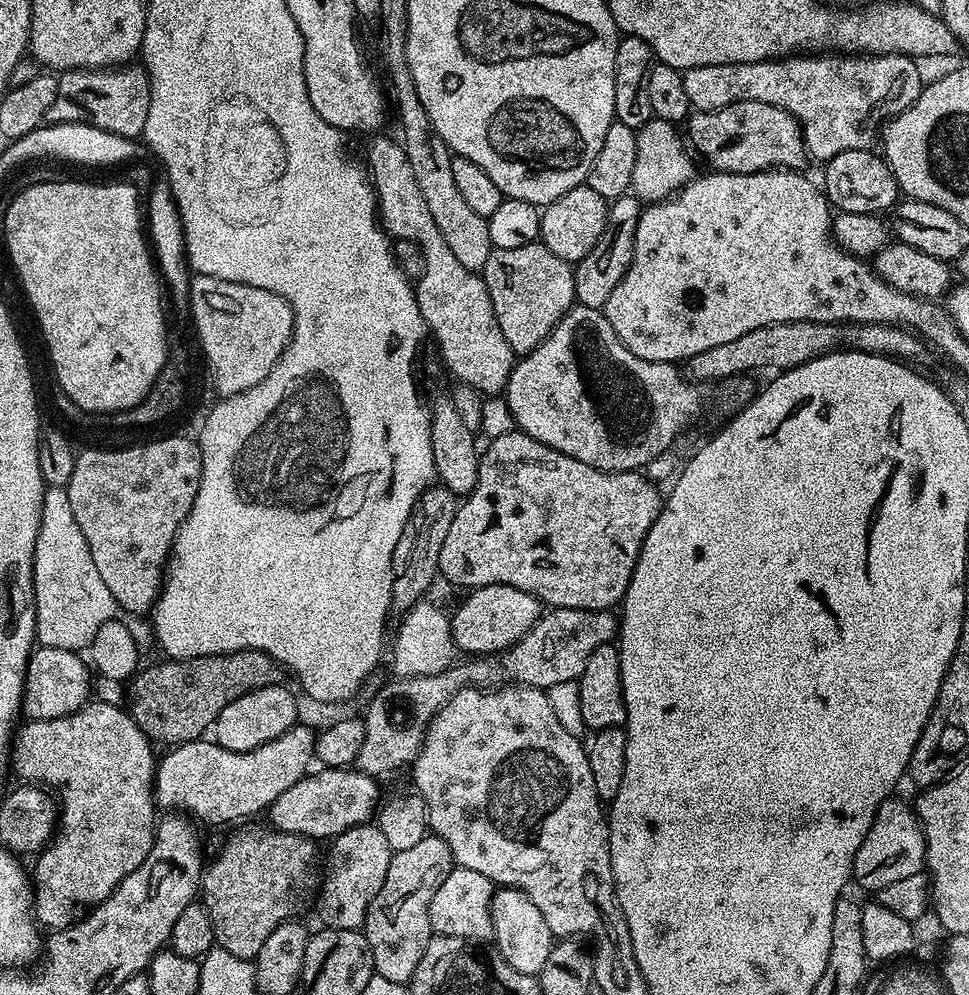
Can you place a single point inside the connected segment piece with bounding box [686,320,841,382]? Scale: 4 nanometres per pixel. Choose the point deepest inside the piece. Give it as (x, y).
(782, 346)

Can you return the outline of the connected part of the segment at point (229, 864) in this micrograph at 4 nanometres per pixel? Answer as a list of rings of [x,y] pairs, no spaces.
[[[240,826],[235,829],[236,833],[229,838],[224,844],[224,849],[216,856],[216,861],[212,865],[207,865],[206,871],[202,876],[202,903],[206,911],[210,914],[210,918],[214,922],[214,934],[216,935],[216,944],[221,948],[225,948],[230,954],[234,954],[243,960],[252,960],[258,954],[258,950],[262,950],[266,938],[270,938],[270,934],[274,934],[274,930],[278,930],[278,926],[282,926],[287,920],[295,920],[303,917],[303,912],[313,907],[314,901],[317,899],[318,889],[321,885],[322,856],[316,853],[318,848],[317,841],[312,840],[308,836],[299,836],[298,834],[290,834],[289,832],[277,832],[271,827],[265,828],[244,828],[248,826]]]

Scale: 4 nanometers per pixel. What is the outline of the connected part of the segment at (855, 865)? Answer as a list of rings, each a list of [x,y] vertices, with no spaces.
[[[896,799],[883,800],[876,808],[870,830],[866,830],[866,838],[862,838],[862,846],[858,846],[856,856],[852,859],[852,880],[864,888],[877,890],[901,878],[910,878],[910,874],[925,871],[926,842],[924,832],[920,829],[920,819],[909,805],[907,808]]]

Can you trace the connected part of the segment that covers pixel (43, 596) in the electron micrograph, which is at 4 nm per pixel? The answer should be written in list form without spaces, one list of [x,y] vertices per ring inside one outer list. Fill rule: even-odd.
[[[45,487],[44,489],[42,518],[34,546],[34,598],[36,599],[36,639],[42,648],[80,652],[88,647],[94,634],[104,622],[115,620],[118,616],[114,594],[110,594],[106,582],[102,582],[102,577],[98,575],[98,569],[94,566],[94,557],[90,555],[90,546],[86,546],[86,537],[78,527],[78,521],[74,519],[67,488]]]

